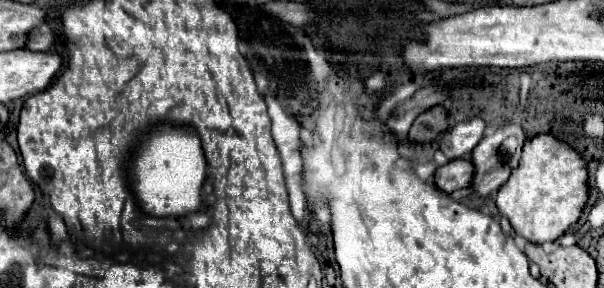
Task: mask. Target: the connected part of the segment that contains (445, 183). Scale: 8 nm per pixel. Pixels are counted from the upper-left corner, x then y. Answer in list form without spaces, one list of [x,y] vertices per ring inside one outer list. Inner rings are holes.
[[[450,160],[444,166],[436,168],[434,172],[434,184],[444,190],[446,194],[452,194],[454,190],[466,188],[472,182],[472,174],[474,174],[474,166],[470,160]]]

